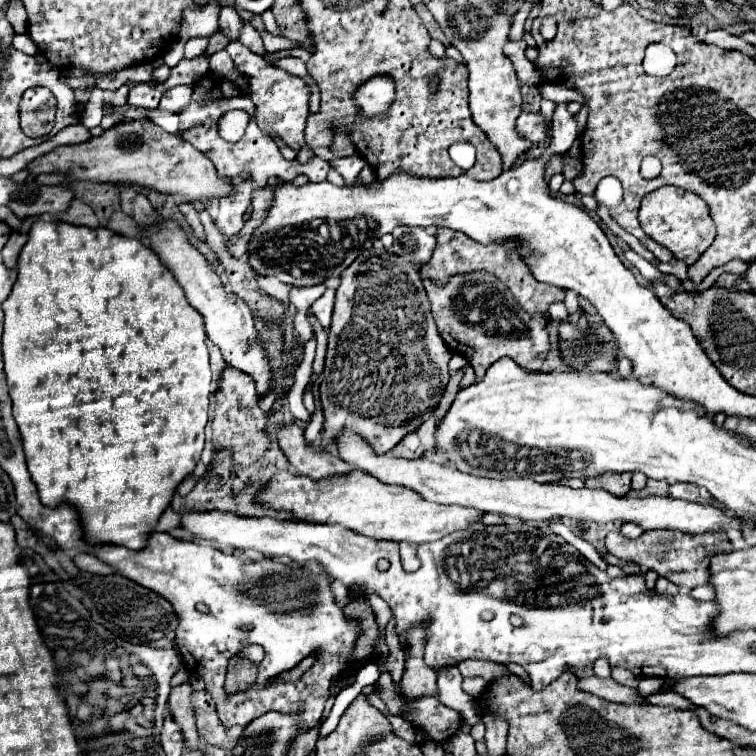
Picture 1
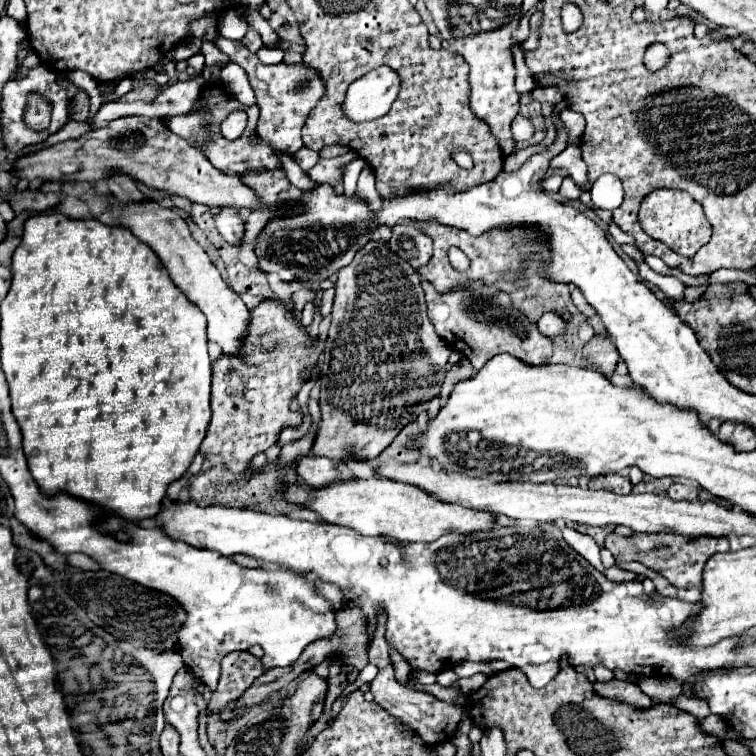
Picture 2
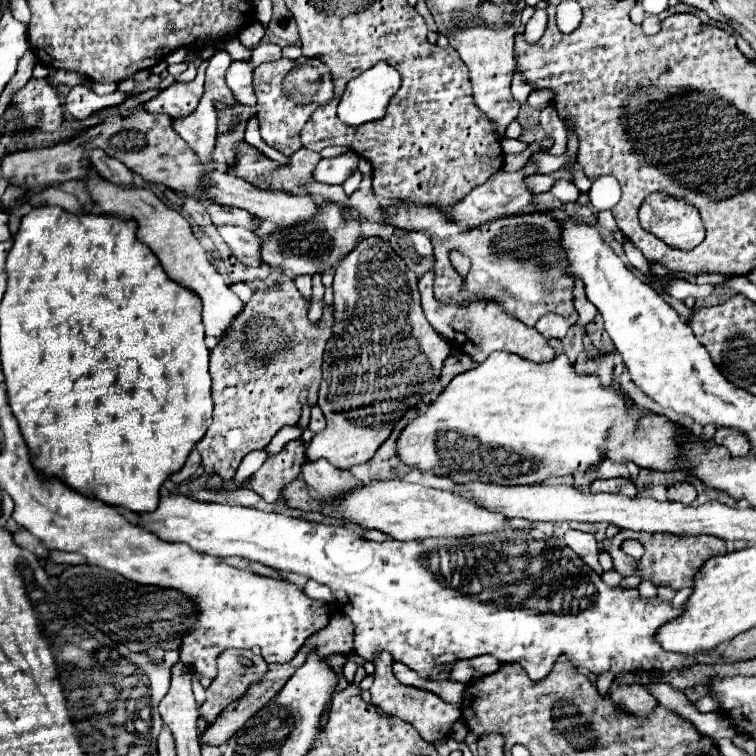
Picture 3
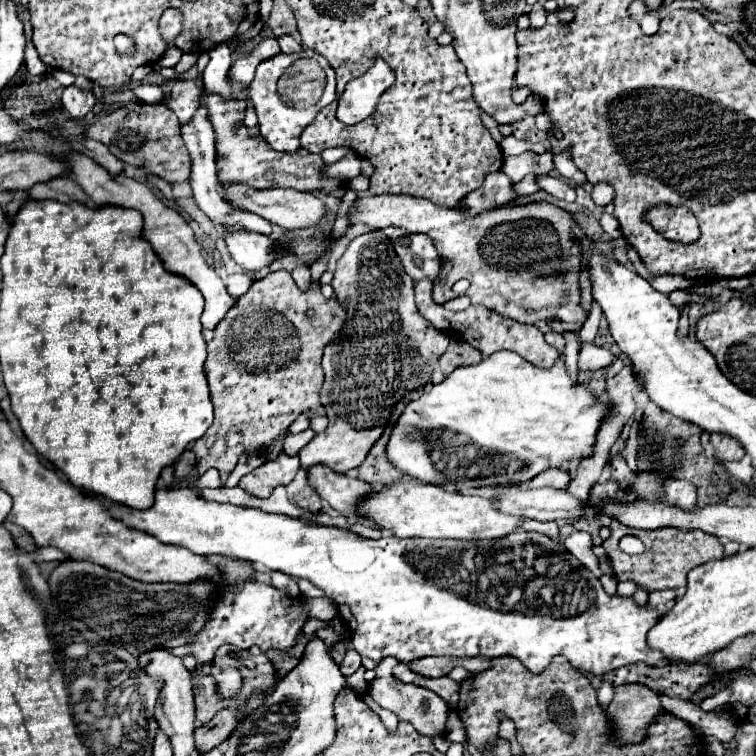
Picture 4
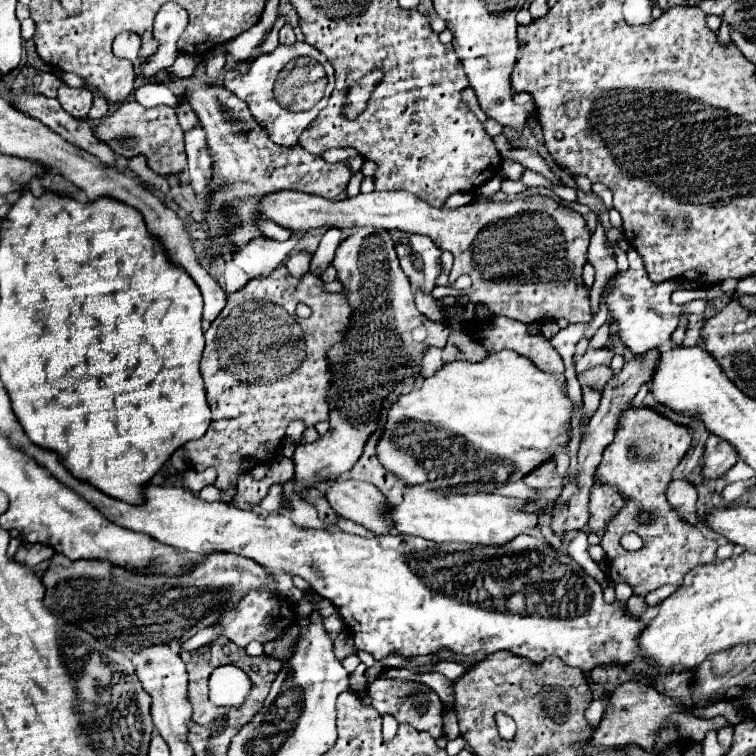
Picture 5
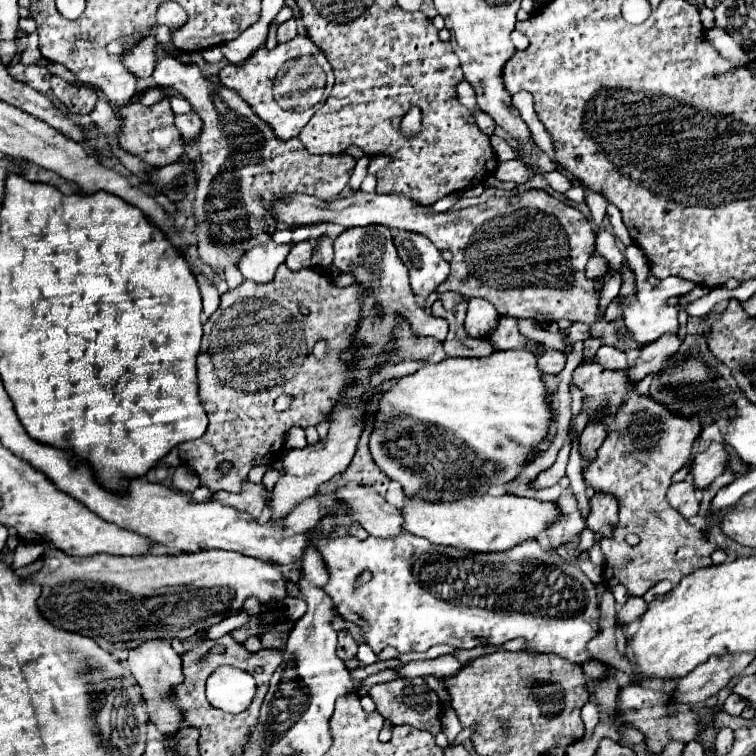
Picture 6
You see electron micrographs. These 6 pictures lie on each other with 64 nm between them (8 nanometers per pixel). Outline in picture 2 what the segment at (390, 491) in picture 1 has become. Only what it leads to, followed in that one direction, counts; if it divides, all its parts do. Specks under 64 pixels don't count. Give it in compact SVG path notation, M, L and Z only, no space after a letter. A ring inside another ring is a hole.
M372 476L368 480L348 480L314 492L302 486L290 486L286 498L290 502L304 504L306 508L314 510L322 520L330 524L354 528L364 536L388 536L402 544L432 542L450 532L468 534L468 532L496 528L494 514L488 514L484 510L464 508L460 504L440 502L436 496L428 494L418 486L408 486L404 482L394 482L378 476Z

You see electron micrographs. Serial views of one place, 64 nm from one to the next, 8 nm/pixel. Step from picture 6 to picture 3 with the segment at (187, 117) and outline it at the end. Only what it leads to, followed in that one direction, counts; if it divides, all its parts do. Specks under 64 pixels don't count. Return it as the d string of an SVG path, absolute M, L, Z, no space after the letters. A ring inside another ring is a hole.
M202 60L202 64L198 66L198 74L192 82L174 82L170 88L162 90L156 98L144 102L142 108L152 110L152 112L170 114L172 118L190 116L196 110L196 106L202 98L202 84L204 84L206 64L208 64L208 60Z

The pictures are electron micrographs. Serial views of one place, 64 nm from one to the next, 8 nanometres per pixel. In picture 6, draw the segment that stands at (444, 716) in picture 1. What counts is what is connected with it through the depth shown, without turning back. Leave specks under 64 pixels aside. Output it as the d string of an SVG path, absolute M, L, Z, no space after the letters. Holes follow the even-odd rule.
M398 678L392 682L376 684L370 690L370 698L376 702L376 710L392 724L408 724L430 734L440 732L440 700L436 692L424 682L424 678Z

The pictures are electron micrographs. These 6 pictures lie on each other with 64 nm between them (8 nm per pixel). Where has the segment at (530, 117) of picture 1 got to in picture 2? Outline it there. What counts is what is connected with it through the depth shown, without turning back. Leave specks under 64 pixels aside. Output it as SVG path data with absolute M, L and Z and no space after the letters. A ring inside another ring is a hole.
M516 116L514 124L512 124L512 138L516 142L522 142L522 140L530 140L532 134L534 134L532 122L528 118L524 118L524 116Z

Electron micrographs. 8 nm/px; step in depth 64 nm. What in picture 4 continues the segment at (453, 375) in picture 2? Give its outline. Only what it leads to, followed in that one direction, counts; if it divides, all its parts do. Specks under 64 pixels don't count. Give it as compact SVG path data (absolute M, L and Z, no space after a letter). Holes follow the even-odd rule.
M452 338L448 350L440 356L440 368L444 374L450 374L456 366L464 366L464 364L478 364L484 356L480 354L480 350L474 350L468 342Z

